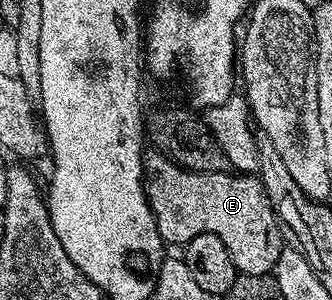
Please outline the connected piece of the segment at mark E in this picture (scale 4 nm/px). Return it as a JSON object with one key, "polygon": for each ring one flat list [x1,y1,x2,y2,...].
{"polygon":[[149,151,144,158,144,189,148,194,150,210,156,219,158,234,165,244,188,244,190,238,198,238,198,234,214,234,222,238,226,250,230,250,230,258,234,258,237,273,242,276,266,276,275,269,282,241,280,232,282,225,276,215,274,202,266,194,264,183,252,174,227,172,191,172,179,168,170,162,162,153]]}

